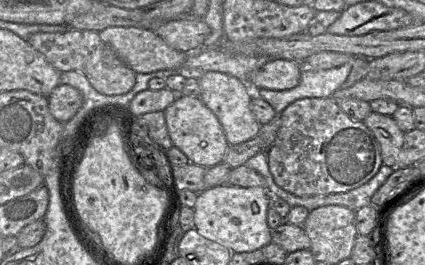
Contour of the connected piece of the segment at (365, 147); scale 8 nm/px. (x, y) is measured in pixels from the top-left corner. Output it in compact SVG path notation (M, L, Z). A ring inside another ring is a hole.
M332 97L302 98L279 114L279 129L267 159L274 181L300 197L344 193L371 180L383 165L380 144L363 121L352 120Z

